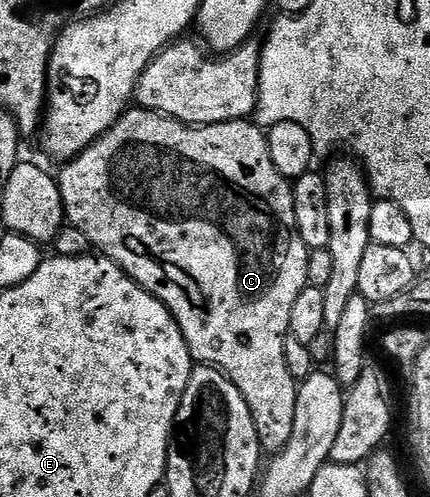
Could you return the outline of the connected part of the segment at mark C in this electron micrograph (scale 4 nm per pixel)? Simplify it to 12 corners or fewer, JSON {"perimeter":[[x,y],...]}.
{"perimeter":[[129,110],[67,223],[294,430],[310,249],[251,119]]}

